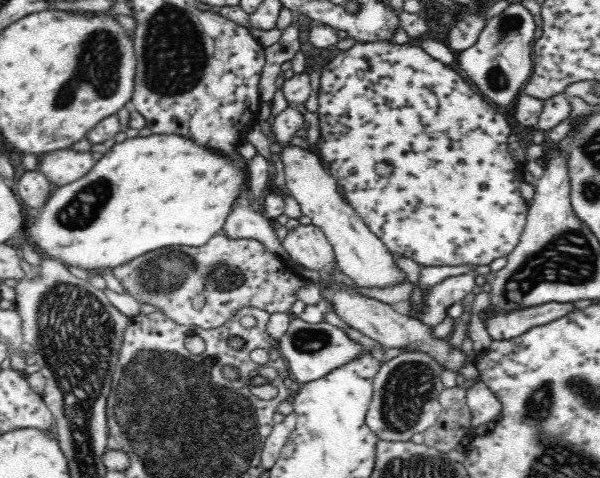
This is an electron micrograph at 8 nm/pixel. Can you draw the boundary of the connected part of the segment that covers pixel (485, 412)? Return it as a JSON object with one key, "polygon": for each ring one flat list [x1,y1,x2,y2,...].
{"polygon":[[478,382,468,387,466,401,472,416,472,430,482,424,493,423,500,417,502,404,486,384]]}

